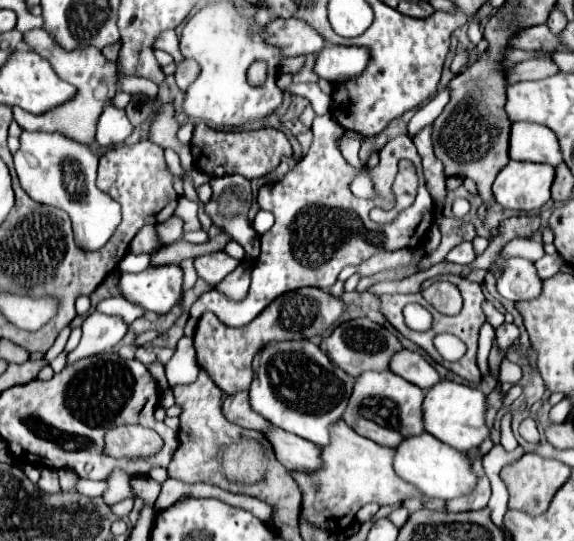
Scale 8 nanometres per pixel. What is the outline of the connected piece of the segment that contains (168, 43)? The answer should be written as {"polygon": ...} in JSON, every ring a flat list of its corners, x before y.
{"polygon":[[165,31,165,33,161,35,161,39,157,39,155,47,161,49,161,51,167,51,167,53,173,57,175,63,181,63,181,61,185,59,185,57,181,55,181,51,179,51,179,39,177,39,175,31]]}

